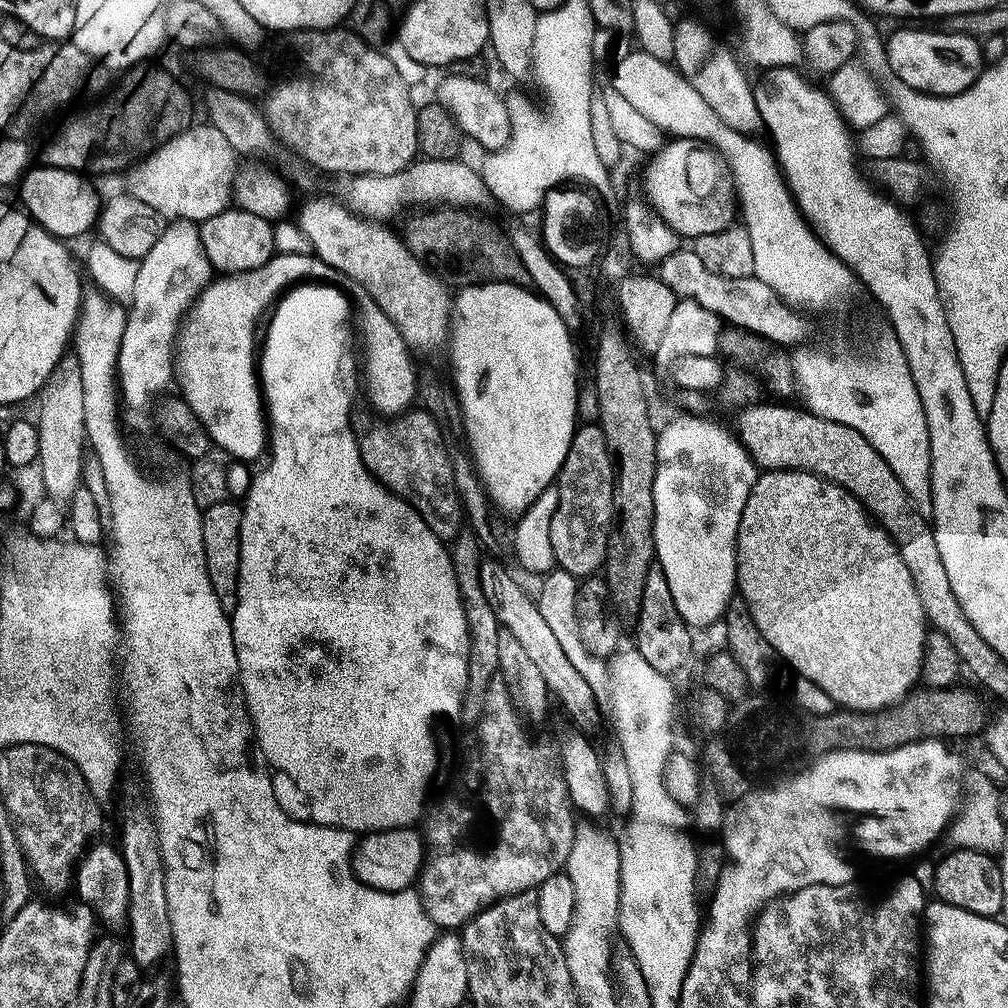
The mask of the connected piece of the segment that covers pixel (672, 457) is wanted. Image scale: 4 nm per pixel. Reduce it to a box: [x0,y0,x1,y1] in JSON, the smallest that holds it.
[652,414,758,630]

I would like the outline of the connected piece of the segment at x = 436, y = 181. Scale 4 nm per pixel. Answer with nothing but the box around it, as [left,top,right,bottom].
[343,158,486,222]

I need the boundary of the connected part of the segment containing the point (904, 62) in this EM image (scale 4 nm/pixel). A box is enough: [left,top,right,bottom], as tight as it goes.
[884,28,986,96]

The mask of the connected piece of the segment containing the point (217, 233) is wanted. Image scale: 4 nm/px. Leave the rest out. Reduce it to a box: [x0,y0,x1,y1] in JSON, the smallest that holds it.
[199,206,277,273]

